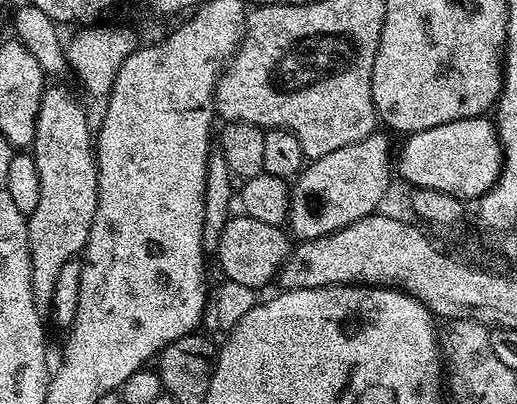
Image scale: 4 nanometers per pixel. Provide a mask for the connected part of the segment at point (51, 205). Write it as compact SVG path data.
M48 84L43 90L41 107L35 124L35 144L33 156L37 163L37 175L41 179L41 199L37 199L37 208L26 218L27 246L31 256L31 282L33 299L40 307L50 306L53 299L53 286L57 283L57 274L65 263L76 260L87 246L89 231L93 229L93 215L97 211L99 194L99 167L93 144L93 125L87 122L87 113L77 98L63 85Z

